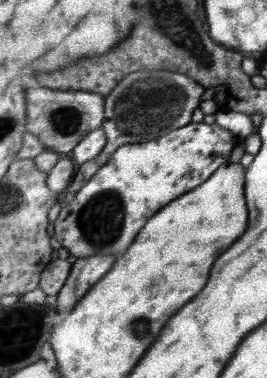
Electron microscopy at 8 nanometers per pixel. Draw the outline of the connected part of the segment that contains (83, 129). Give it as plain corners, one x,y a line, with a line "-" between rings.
29,88
26,90
25,101
28,104
27,133
40,139
47,149
60,154
76,149
77,143
95,128
102,127
105,119
105,98
95,92

